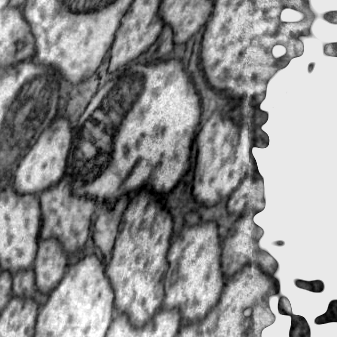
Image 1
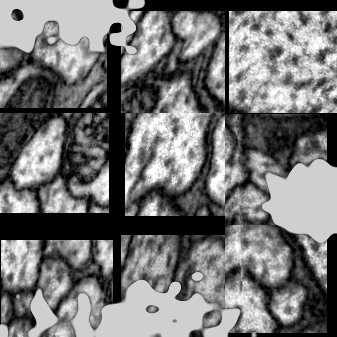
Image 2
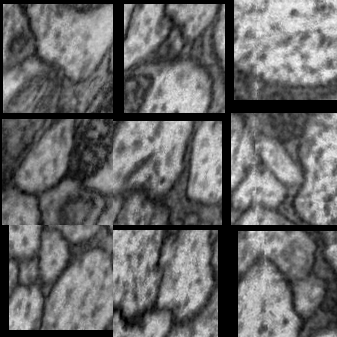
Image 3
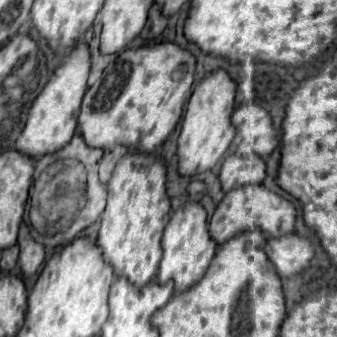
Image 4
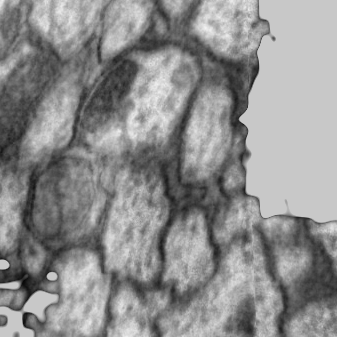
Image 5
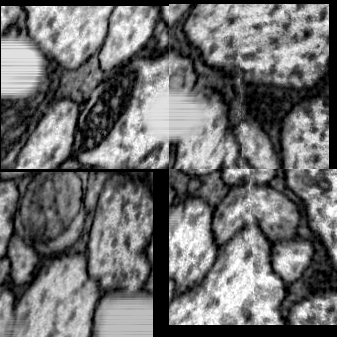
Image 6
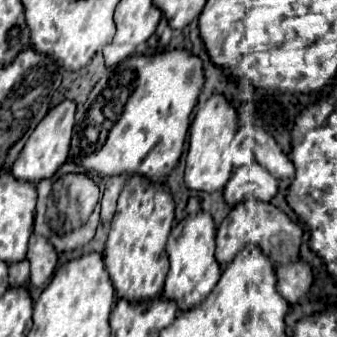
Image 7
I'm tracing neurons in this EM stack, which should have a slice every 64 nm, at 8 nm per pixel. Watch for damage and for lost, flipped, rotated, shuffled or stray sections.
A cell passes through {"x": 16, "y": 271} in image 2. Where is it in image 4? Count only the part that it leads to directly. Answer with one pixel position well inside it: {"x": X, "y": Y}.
{"x": 9, "y": 178}

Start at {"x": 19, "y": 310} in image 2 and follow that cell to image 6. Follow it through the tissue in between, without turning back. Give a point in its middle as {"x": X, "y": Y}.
{"x": 0, "y": 269}

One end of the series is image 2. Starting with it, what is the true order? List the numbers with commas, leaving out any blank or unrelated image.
2, 1, 3, 7, 6, 5, 4

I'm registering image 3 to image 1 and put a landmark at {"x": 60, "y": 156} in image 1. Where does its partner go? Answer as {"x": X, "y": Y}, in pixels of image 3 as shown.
{"x": 61, "y": 163}

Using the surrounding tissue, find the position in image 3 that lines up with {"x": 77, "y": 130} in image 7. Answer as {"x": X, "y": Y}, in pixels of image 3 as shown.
{"x": 78, "y": 137}

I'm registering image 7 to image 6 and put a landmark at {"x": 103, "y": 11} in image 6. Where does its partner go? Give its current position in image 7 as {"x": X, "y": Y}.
{"x": 103, "y": 5}

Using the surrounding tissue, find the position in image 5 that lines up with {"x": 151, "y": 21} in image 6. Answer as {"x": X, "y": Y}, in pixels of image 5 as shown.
{"x": 151, "y": 15}

